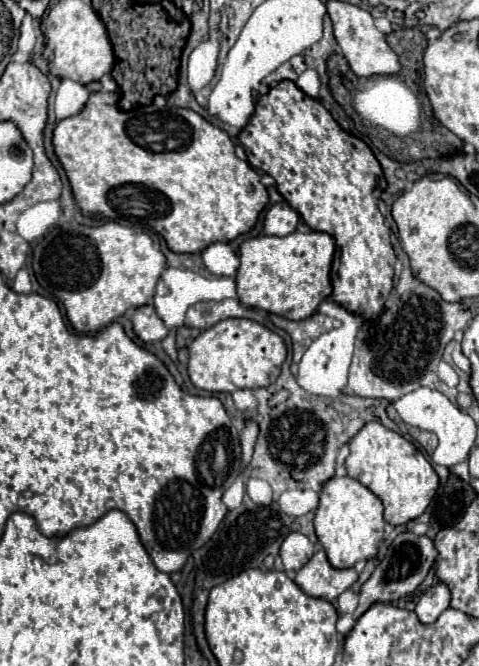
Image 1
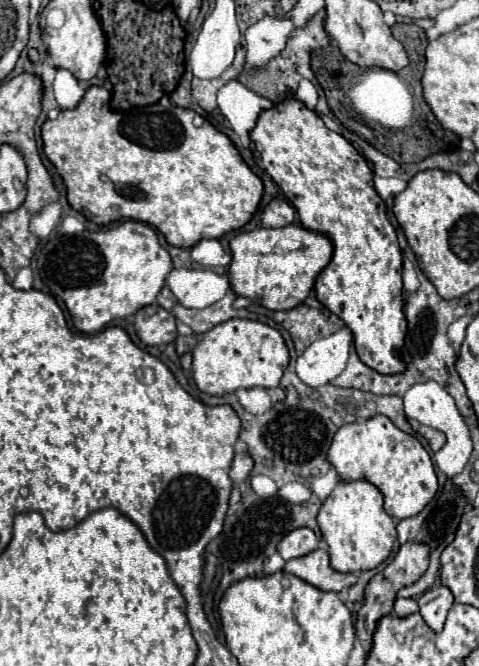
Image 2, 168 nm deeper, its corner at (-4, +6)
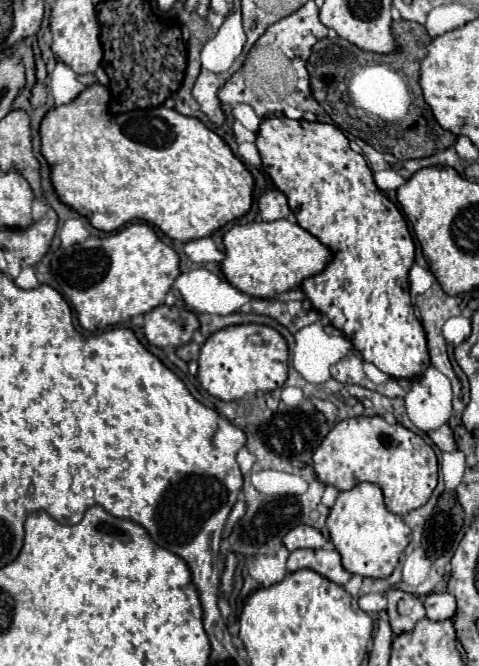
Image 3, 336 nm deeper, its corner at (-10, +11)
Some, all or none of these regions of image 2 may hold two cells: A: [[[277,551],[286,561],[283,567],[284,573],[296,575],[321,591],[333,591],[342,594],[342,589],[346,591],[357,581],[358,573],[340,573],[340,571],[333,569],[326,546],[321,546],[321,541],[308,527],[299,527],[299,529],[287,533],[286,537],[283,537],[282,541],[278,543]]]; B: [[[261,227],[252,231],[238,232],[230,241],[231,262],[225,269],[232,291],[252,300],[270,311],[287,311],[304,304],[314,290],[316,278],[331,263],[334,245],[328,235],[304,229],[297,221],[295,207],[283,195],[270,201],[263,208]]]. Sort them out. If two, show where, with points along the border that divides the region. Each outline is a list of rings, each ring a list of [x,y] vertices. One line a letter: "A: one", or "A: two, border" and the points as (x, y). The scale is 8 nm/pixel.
A: two, border (320, 545), (318, 548), (301, 556), (290, 558), (286, 562)
B: two, border (296, 222), (280, 227), (261, 226)

